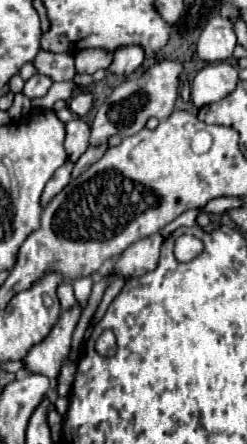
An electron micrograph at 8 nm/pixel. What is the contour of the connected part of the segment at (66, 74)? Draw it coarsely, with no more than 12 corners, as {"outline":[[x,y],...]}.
{"outline":[[40,50],[38,74],[58,80],[74,78],[74,58]]}

